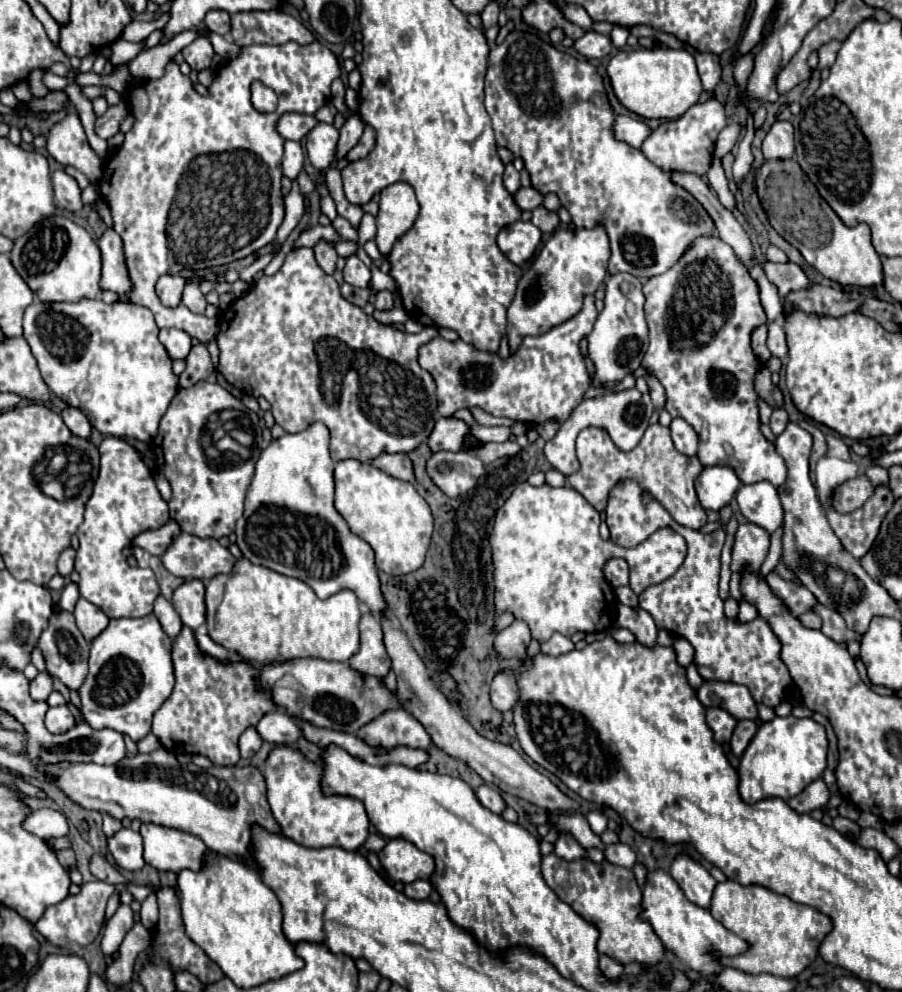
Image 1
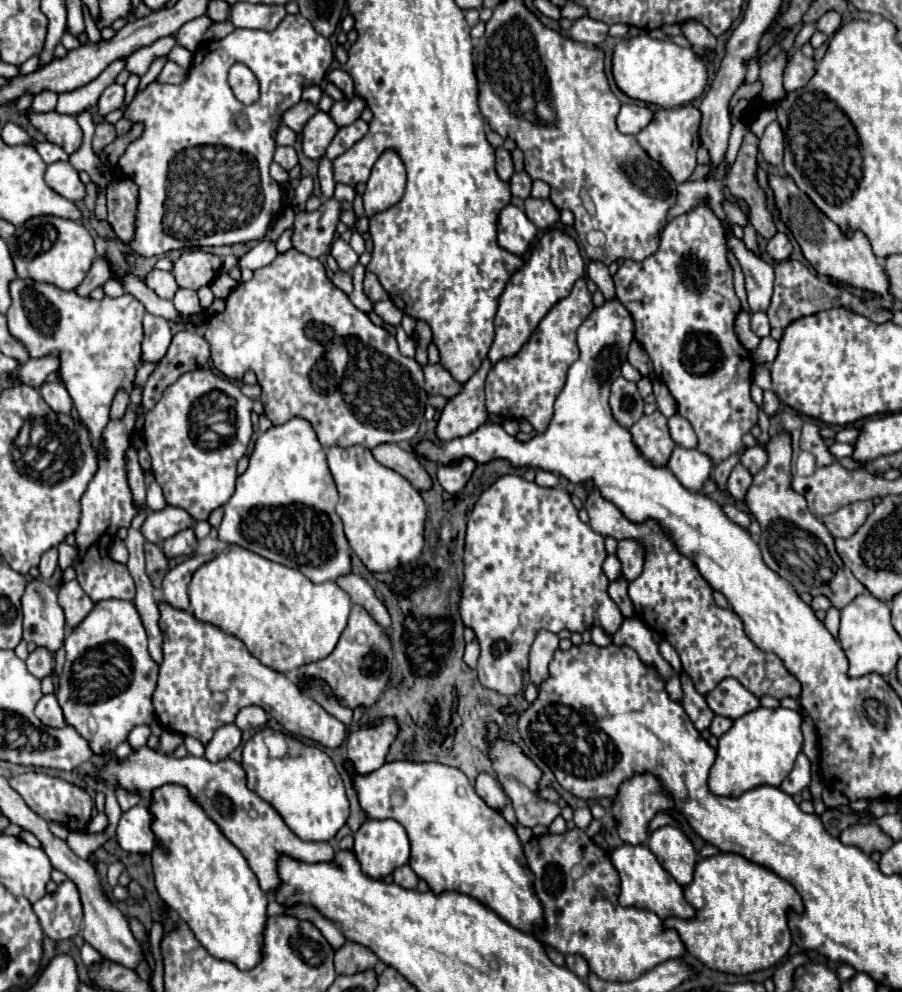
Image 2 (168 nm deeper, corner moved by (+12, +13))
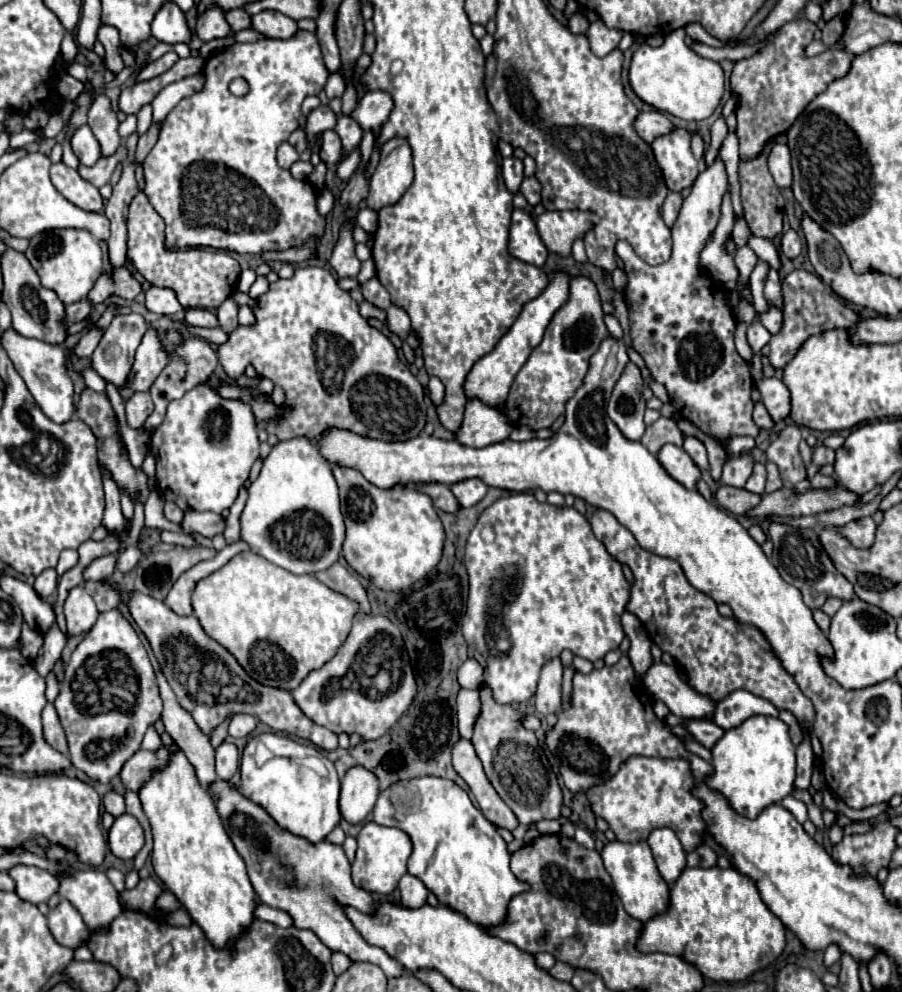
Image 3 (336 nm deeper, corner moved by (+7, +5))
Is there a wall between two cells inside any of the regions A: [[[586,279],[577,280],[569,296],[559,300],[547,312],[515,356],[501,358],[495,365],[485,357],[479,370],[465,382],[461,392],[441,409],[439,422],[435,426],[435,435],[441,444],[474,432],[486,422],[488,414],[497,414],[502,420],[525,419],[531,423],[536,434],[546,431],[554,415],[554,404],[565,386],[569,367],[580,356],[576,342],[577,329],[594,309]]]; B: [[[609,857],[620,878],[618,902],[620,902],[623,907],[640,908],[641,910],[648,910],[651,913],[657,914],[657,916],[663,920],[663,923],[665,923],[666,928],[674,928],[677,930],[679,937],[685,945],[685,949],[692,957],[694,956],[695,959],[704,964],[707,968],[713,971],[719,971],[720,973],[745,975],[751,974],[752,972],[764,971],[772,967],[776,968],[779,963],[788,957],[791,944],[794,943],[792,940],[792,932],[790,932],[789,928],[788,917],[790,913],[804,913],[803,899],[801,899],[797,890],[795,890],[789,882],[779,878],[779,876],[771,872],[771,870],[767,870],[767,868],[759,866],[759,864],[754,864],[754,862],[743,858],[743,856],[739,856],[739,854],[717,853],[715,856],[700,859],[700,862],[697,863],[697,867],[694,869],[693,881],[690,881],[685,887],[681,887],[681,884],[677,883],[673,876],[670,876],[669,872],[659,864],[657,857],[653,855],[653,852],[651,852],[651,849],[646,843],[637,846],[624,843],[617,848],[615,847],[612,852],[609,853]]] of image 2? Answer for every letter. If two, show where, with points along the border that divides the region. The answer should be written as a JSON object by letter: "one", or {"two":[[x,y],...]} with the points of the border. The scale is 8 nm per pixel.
{"A":{"two":[[491,364],[485,376],[483,386],[484,406],[488,413]]},"B":{"two":[[684,887],[684,897],[696,911],[696,915],[690,919],[671,916],[663,920]]}}

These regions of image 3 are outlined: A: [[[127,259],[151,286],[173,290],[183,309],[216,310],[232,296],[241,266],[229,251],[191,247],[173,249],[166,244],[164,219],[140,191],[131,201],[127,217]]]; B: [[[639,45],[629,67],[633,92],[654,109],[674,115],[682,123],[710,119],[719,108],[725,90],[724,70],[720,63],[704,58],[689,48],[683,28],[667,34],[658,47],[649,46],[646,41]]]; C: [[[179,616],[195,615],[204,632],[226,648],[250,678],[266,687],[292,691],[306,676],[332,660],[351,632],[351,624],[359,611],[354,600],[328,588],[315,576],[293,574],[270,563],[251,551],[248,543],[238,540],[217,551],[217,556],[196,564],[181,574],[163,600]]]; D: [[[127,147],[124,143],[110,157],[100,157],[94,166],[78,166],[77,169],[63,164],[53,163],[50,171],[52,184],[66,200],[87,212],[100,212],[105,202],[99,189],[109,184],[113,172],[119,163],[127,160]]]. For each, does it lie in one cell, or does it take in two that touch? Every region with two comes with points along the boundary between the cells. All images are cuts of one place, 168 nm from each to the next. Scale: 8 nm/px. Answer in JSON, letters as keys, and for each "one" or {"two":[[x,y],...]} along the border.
{"A":"one","B":"one","C":{"two":[[250,551],[236,553],[195,585],[190,599],[193,613]]},"D":{"two":[[77,169],[77,173],[82,178],[98,189]]}}

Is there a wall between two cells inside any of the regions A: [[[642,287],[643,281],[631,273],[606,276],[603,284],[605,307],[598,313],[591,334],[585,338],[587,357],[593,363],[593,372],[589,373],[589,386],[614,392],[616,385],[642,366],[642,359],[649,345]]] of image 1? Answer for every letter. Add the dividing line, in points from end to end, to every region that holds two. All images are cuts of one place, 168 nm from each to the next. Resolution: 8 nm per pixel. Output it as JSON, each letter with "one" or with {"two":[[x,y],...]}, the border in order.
{"A":"one"}

